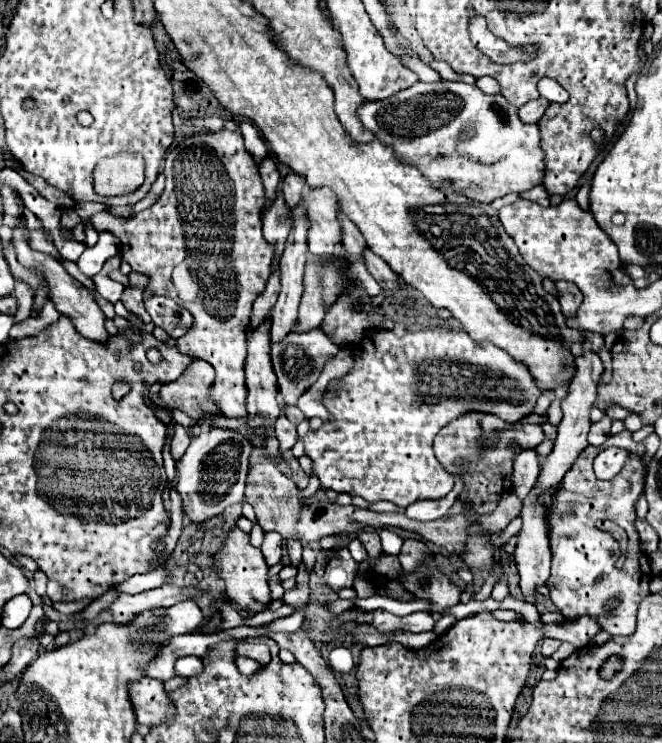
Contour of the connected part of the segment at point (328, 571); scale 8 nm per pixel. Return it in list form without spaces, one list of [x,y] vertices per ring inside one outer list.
[[[339,549],[333,553],[325,567],[325,585],[329,585],[333,591],[339,591],[341,587],[353,587],[353,579],[357,575],[357,563],[351,559],[347,549]]]

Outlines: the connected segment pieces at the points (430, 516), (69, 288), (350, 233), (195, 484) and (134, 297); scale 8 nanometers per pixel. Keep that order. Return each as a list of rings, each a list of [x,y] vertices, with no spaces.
[[[455,476],[455,486],[449,492],[449,495],[445,495],[443,499],[435,499],[435,501],[417,501],[413,503],[411,507],[405,509],[405,515],[411,517],[411,519],[417,519],[417,521],[435,521],[435,519],[441,519],[447,515],[449,507],[455,503],[459,493],[463,490],[463,478]]]
[[[25,225],[17,227],[17,231],[13,231],[11,243],[13,243],[15,251],[17,251],[17,259],[19,259],[25,267],[35,267],[35,269],[41,269],[41,271],[43,271],[43,275],[45,275],[45,279],[47,279],[47,283],[49,283],[49,287],[51,287],[51,299],[53,299],[57,311],[59,311],[61,315],[69,317],[69,319],[73,321],[75,329],[77,329],[85,339],[97,341],[97,343],[109,341],[109,333],[107,333],[107,329],[105,329],[105,319],[107,319],[107,317],[105,317],[103,311],[99,309],[95,297],[93,297],[77,279],[73,279],[73,277],[65,271],[65,267],[63,267],[59,261],[55,261],[53,257],[49,257],[49,255],[45,255],[45,253],[33,251],[33,249],[29,247]]]
[[[341,215],[341,225],[343,225],[343,249],[353,257],[363,259],[361,251],[367,249],[365,237],[361,235],[361,231],[357,231],[357,227],[349,219],[345,219],[345,215]]]
[[[205,427],[199,437],[191,439],[187,451],[177,461],[177,493],[183,499],[183,511],[191,523],[199,525],[211,517],[217,517],[225,507],[243,501],[245,477],[251,455],[247,437],[219,427]]]
[[[131,273],[131,287],[127,287],[121,295],[121,303],[127,307],[127,311],[138,315],[142,321],[147,324],[151,322],[151,317],[147,313],[142,299],[143,289],[145,289],[145,275]]]

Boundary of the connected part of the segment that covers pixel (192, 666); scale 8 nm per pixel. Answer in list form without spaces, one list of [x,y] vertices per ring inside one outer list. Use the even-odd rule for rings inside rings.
[[[181,657],[175,663],[175,675],[177,677],[189,677],[201,673],[201,659],[199,657]]]

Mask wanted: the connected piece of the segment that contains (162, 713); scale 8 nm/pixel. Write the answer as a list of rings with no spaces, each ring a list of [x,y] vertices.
[[[137,679],[129,685],[129,701],[135,711],[135,719],[141,725],[157,725],[173,717],[173,707],[169,707],[167,691],[157,679]]]

